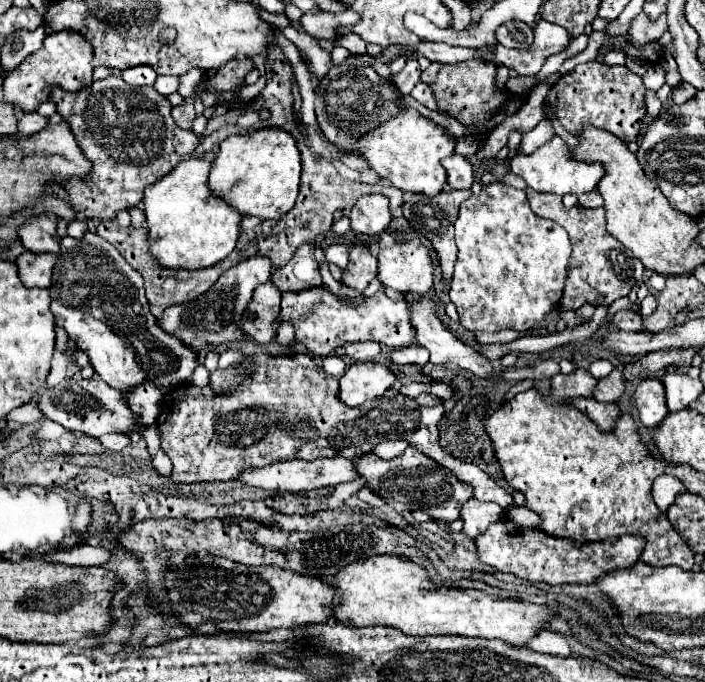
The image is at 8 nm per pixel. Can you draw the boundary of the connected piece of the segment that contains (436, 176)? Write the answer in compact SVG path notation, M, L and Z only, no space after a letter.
M404 108L400 114L366 132L358 140L358 152L368 166L402 192L420 192L426 196L438 194L446 184L446 172L440 160L454 154L454 140L448 138L438 124L424 118L414 108Z

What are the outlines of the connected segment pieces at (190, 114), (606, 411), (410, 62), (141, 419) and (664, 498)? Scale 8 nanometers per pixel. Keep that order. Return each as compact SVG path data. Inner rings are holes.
M184 98L184 102L176 108L172 108L174 122L184 130L192 130L192 120L196 118L194 109L194 98Z
M576 398L572 400L572 406L576 406L578 410L584 410L602 430L612 430L616 418L620 416L620 408L616 404L602 404L596 402L592 398Z
M408 58L406 60L406 66L404 66L404 70L400 72L400 74L394 74L392 76L392 80L394 80L394 84L398 86L398 90L402 92L402 94L410 94L412 92L412 88L420 82L420 66L418 66L418 60L416 58Z
M142 382L130 388L124 398L132 414L136 416L138 426L150 428L156 424L160 416L160 402L162 402L162 390L158 390L156 382Z
M658 476L654 480L654 500L658 508L668 510L674 504L678 492L684 492L684 486L676 476Z

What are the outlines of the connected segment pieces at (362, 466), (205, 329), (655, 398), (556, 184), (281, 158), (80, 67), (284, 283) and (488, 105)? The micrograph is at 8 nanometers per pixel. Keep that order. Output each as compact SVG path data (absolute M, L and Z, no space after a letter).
M408 446L408 450L392 460L380 460L374 458L374 454L366 454L360 458L354 458L356 470L368 480L366 486L376 492L378 496L398 500L402 504L408 504L410 510L422 510L430 518L438 522L454 522L460 518L460 508L466 504L466 500L472 498L472 486L458 480L448 468L440 466L436 460L428 458L426 454L420 454L414 446Z
M252 256L248 260L238 262L234 268L224 272L212 290L202 294L196 302L188 302L186 306L172 306L170 310L164 310L164 318L158 322L162 330L176 334L184 344L190 344L194 338L200 338L210 344L224 344L224 342L236 342L242 338L242 332L236 328L238 318L242 316L242 310L250 302L250 294L254 286L260 282L268 282L272 272L272 260L268 256Z
M644 378L636 388L636 394L632 398L632 406L634 406L636 418L644 426L648 426L648 428L658 426L664 420L664 416L668 414L666 392L664 392L662 380Z
M554 136L550 142L540 146L532 154L516 154L510 162L510 168L516 176L524 178L526 184L536 190L536 192L552 192L552 194L584 194L596 188L598 180L604 174L602 164L588 164L588 162L578 162L570 158L568 146L560 136Z
M266 128L252 134L234 134L220 142L208 174L208 188L216 198L222 198L242 216L278 220L292 210L296 202L300 168L300 152L288 132Z
M62 30L44 38L42 50L30 54L18 70L4 76L4 98L6 102L20 106L24 112L34 112L42 102L48 100L52 86L58 84L66 92L80 92L92 84L92 46L76 30Z
M302 244L294 256L272 272L272 284L280 292L300 292L312 286L322 286L322 277L314 257L314 246Z
M478 60L442 66L442 70L436 76L436 82L430 84L432 94L438 102L438 108L446 110L466 128L474 128L480 134L482 132L490 134L504 118L512 116L528 100L526 96L518 96L508 90L500 90L496 86L496 70L498 68L492 62L478 62Z

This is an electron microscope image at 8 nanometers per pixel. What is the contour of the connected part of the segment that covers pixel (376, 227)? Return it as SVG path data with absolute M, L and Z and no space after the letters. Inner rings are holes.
M366 194L358 198L356 206L350 212L352 230L356 230L362 236L376 238L382 234L382 230L390 224L390 208L388 198L384 194Z

